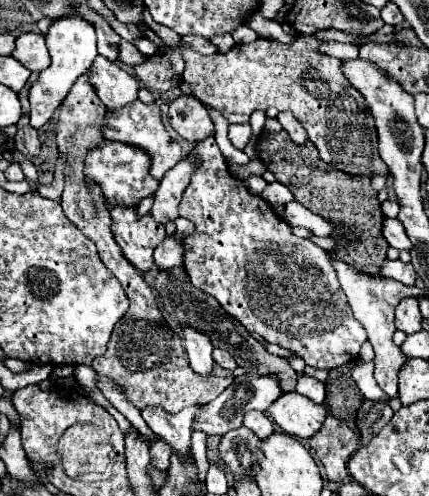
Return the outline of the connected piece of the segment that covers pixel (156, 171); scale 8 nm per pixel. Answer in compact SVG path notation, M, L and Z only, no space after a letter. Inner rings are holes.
M135 101L133 105L127 105L125 109L117 109L117 113L109 111L107 127L105 127L105 139L113 139L113 141L121 141L121 143L145 149L145 153L151 157L149 175L157 181L161 181L163 175L183 159L179 143L165 131L165 127L161 123L161 113L159 113L157 103L145 105L141 101Z

